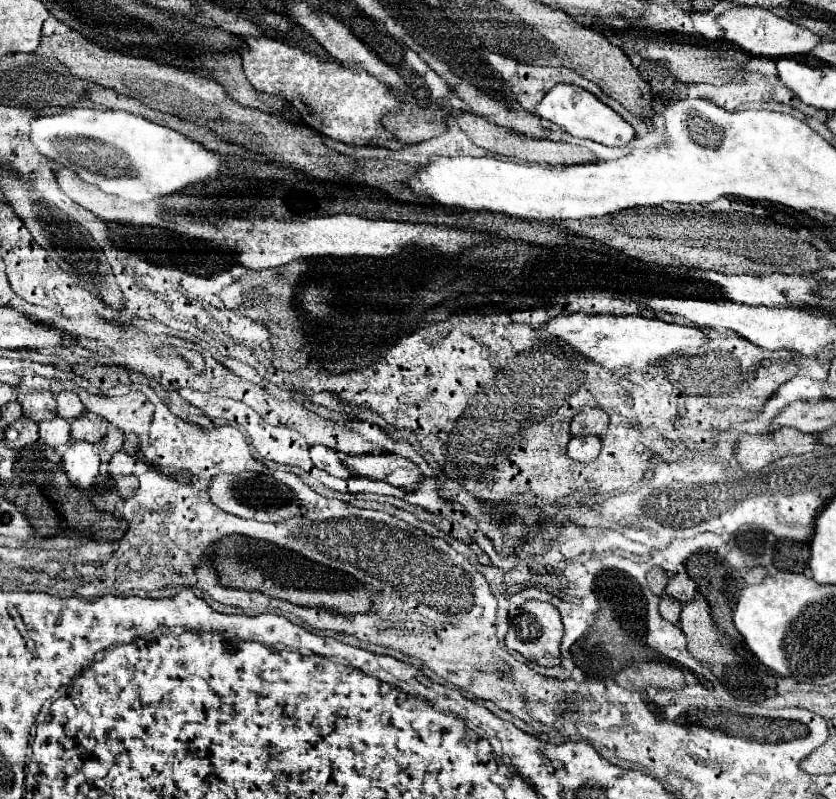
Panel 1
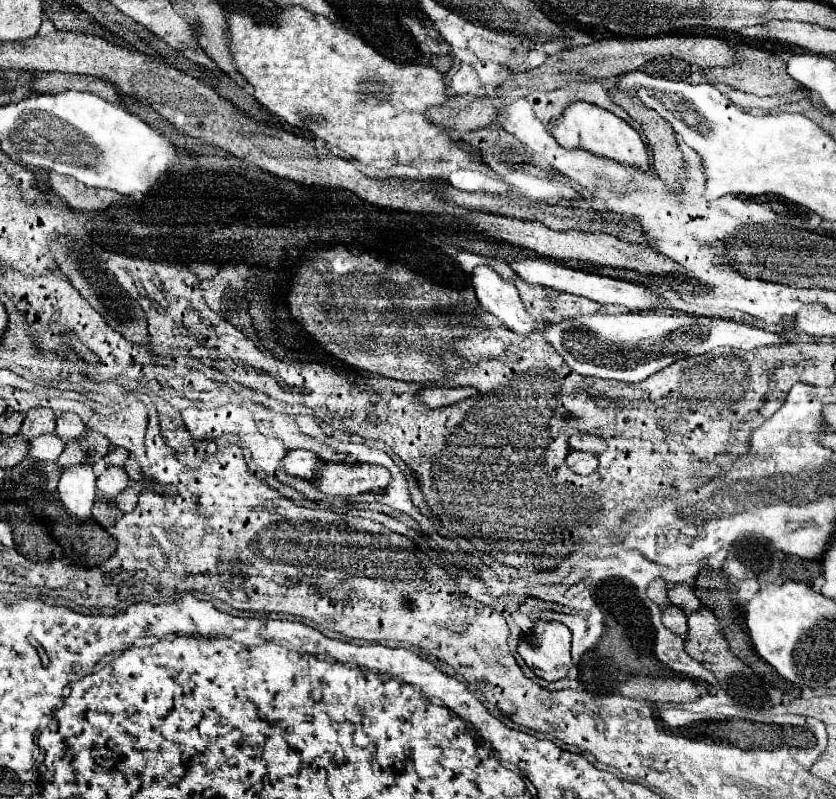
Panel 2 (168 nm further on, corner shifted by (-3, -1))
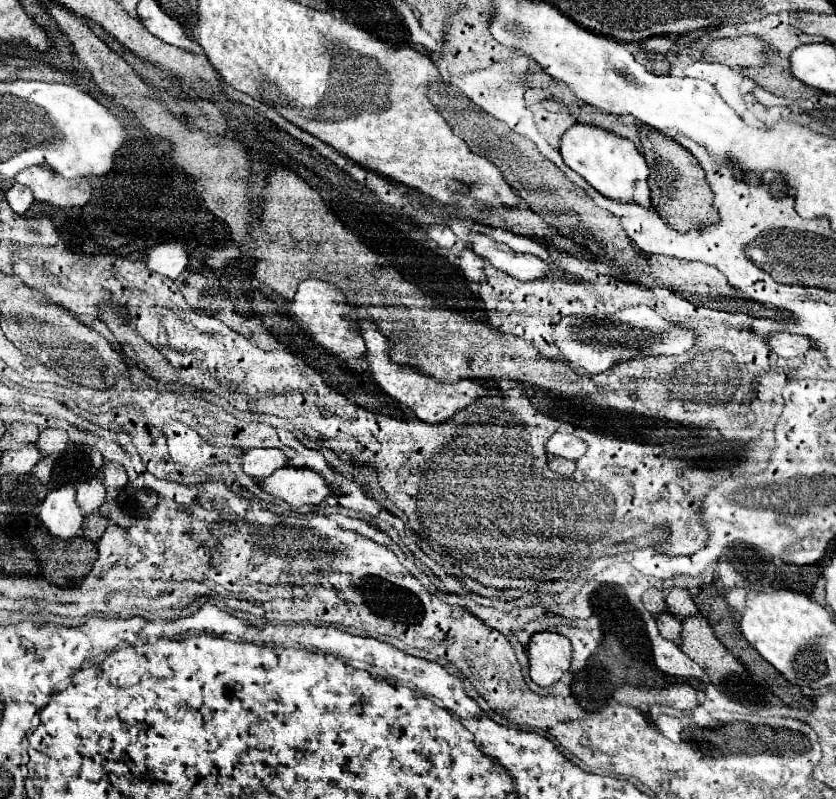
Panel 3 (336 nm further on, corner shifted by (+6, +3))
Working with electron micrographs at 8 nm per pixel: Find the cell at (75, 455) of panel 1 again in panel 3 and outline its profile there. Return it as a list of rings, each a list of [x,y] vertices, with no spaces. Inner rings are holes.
[[[63,484],[63,488],[51,490],[41,504],[39,520],[49,530],[51,536],[63,540],[79,536],[83,512],[79,512],[79,504],[75,500],[75,486]]]

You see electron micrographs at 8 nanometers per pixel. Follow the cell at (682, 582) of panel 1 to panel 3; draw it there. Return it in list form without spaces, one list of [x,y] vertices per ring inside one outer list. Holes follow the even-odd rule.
[[[671,588],[667,592],[667,596],[665,596],[665,602],[667,602],[667,610],[677,618],[685,618],[685,616],[697,614],[697,608],[693,604],[693,598],[691,598],[689,590]]]

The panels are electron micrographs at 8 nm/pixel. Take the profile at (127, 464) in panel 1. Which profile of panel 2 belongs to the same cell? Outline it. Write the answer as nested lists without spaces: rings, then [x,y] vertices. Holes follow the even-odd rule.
[[[110,466],[110,468],[106,468],[104,474],[98,476],[96,488],[98,488],[98,494],[102,496],[102,500],[104,500],[104,502],[110,502],[110,500],[114,500],[122,490],[126,490],[128,482],[130,482],[130,478],[128,478],[128,474],[126,474],[122,468]]]

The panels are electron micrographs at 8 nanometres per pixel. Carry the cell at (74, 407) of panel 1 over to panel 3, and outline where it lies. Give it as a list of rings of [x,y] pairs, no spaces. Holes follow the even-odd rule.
[[[45,428],[39,434],[39,440],[35,442],[37,448],[47,456],[47,454],[57,454],[63,452],[67,446],[67,432],[61,428]]]

